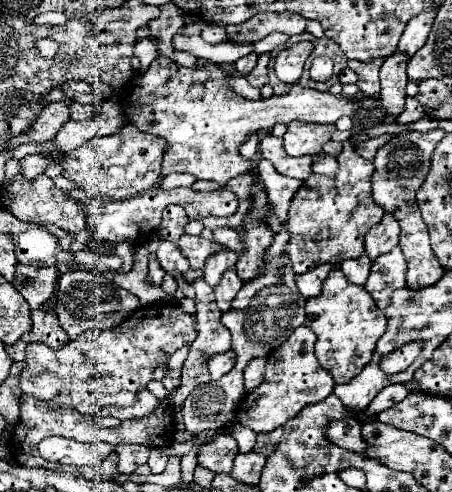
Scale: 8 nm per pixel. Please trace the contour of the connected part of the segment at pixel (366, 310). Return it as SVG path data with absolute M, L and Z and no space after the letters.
M333 268L323 282L321 294L307 300L305 326L309 326L317 336L315 356L323 368L331 372L333 380L343 384L355 378L369 364L375 352L375 342L387 328L387 318L363 286L349 282L339 268Z

